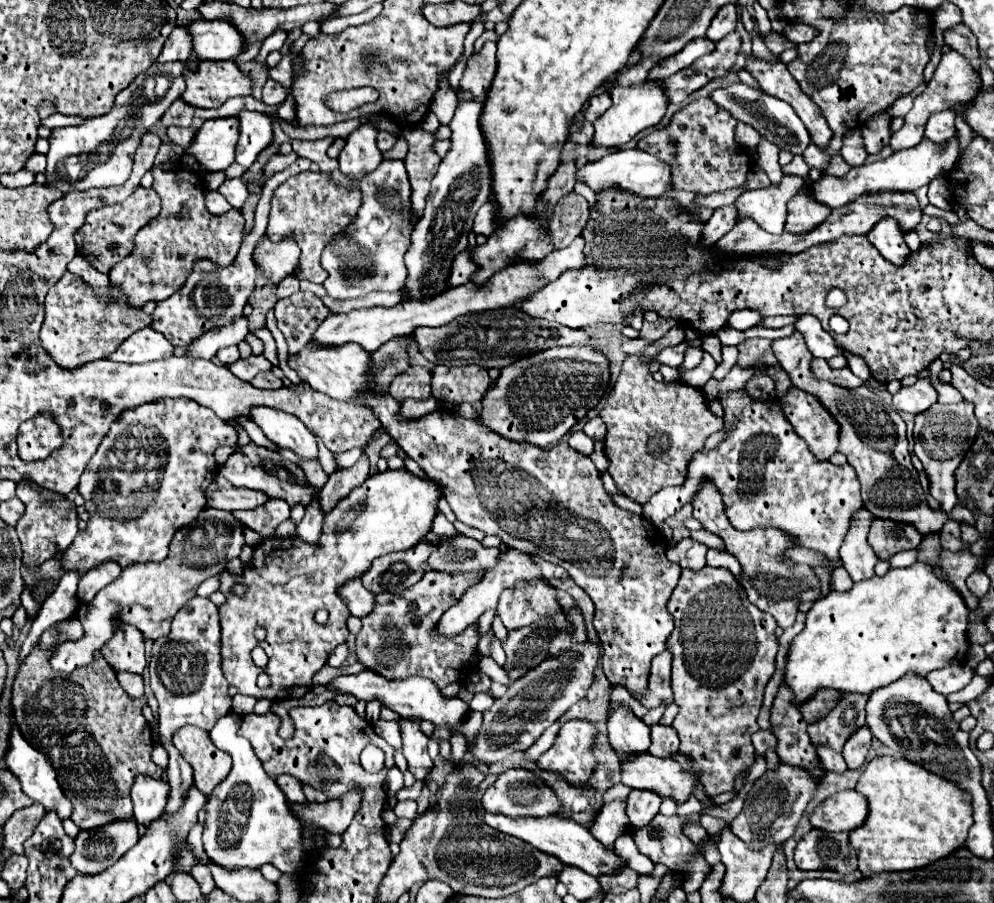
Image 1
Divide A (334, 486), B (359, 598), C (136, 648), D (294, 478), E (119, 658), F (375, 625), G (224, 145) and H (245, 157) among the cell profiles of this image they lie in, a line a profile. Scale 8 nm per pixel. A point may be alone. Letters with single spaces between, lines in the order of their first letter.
A
B
C E
D
F
G
H

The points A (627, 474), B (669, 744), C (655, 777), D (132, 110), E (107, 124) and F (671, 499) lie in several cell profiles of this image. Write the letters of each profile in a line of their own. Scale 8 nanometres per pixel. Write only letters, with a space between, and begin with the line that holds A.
A
B
C
D E
F

